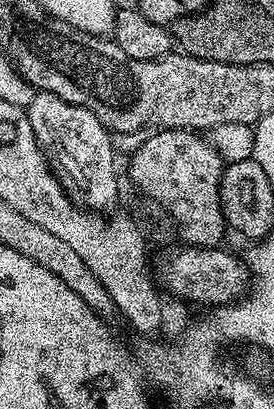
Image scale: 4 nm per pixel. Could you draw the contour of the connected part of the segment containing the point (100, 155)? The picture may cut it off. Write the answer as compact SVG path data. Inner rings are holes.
M37 91L34 96L27 103L27 110L37 142L51 152L52 162L59 171L61 166L60 174L73 182L72 190L82 191L80 202L86 208L105 209L101 207L111 206L117 199L117 175L113 172L115 152L109 128L95 117L95 113L91 113L89 107L71 105L71 101L63 101L63 97L55 97L55 93L46 91Z

